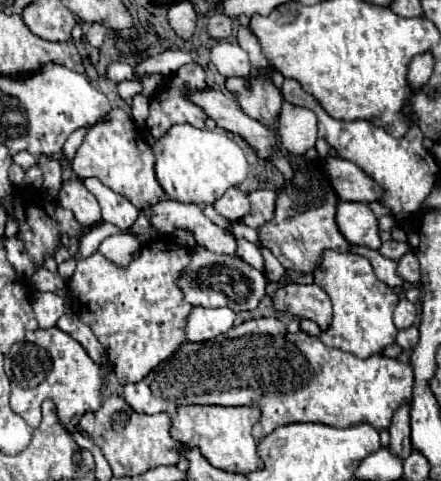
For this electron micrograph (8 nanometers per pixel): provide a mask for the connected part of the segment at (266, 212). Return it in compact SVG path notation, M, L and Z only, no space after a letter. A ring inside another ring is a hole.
M261 189L261 191L253 191L249 193L249 203L251 203L251 211L249 215L245 215L241 219L241 223L259 229L263 223L267 223L269 219L273 219L273 207L275 207L275 191L269 189Z

